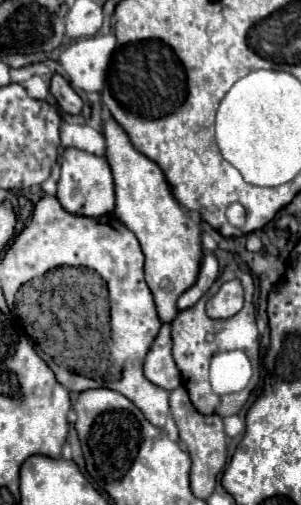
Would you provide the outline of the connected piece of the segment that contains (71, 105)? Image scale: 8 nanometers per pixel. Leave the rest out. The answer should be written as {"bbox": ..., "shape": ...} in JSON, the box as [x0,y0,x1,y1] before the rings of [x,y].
{"bbox":[50,74,82,114],"shape":[[[60,74],[52,76],[52,80],[50,80],[50,92],[56,98],[58,106],[66,114],[80,114],[82,112],[82,98],[74,92],[74,88]]]}

